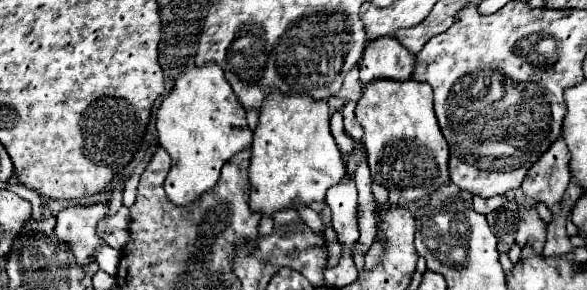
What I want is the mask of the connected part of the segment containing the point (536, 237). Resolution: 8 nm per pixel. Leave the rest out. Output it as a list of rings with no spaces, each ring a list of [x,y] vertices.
[[[527,209],[521,213],[519,229],[517,229],[517,245],[523,249],[525,245],[531,245],[535,253],[543,251],[545,245],[545,229],[547,225],[539,219],[535,209]]]

